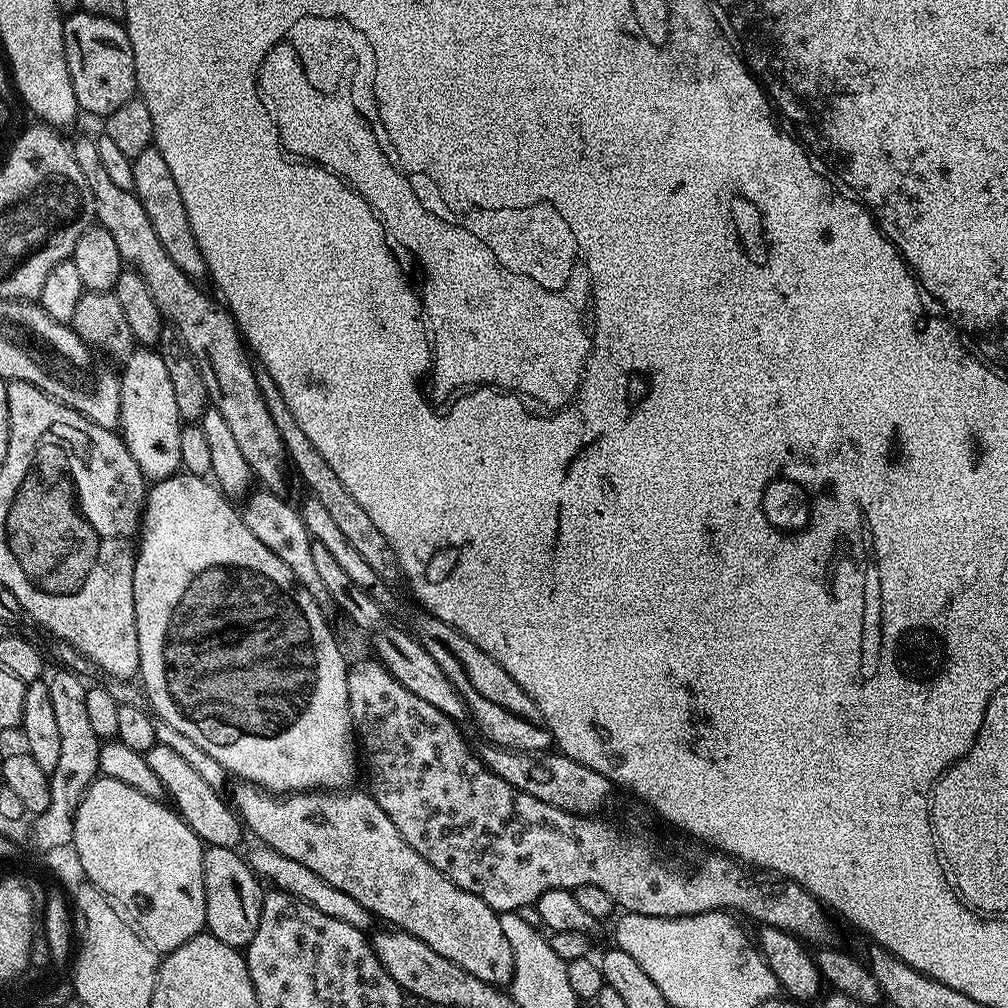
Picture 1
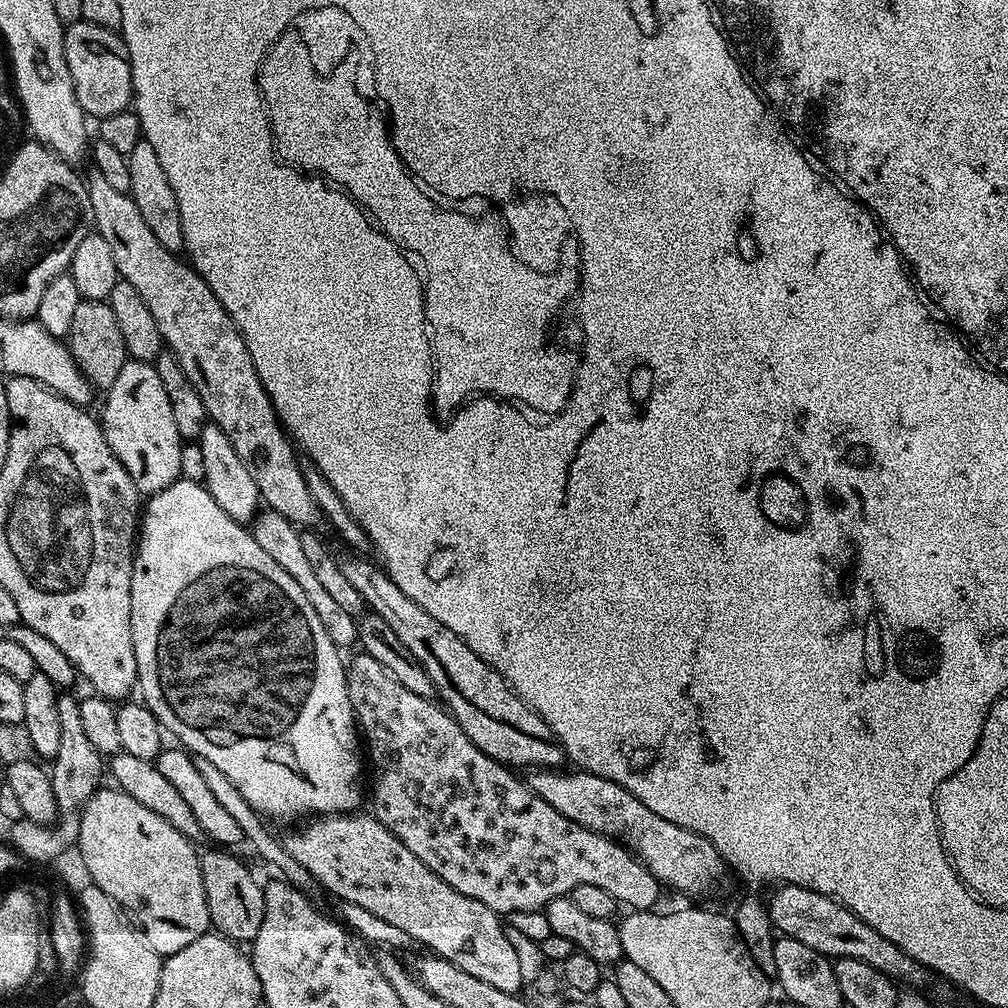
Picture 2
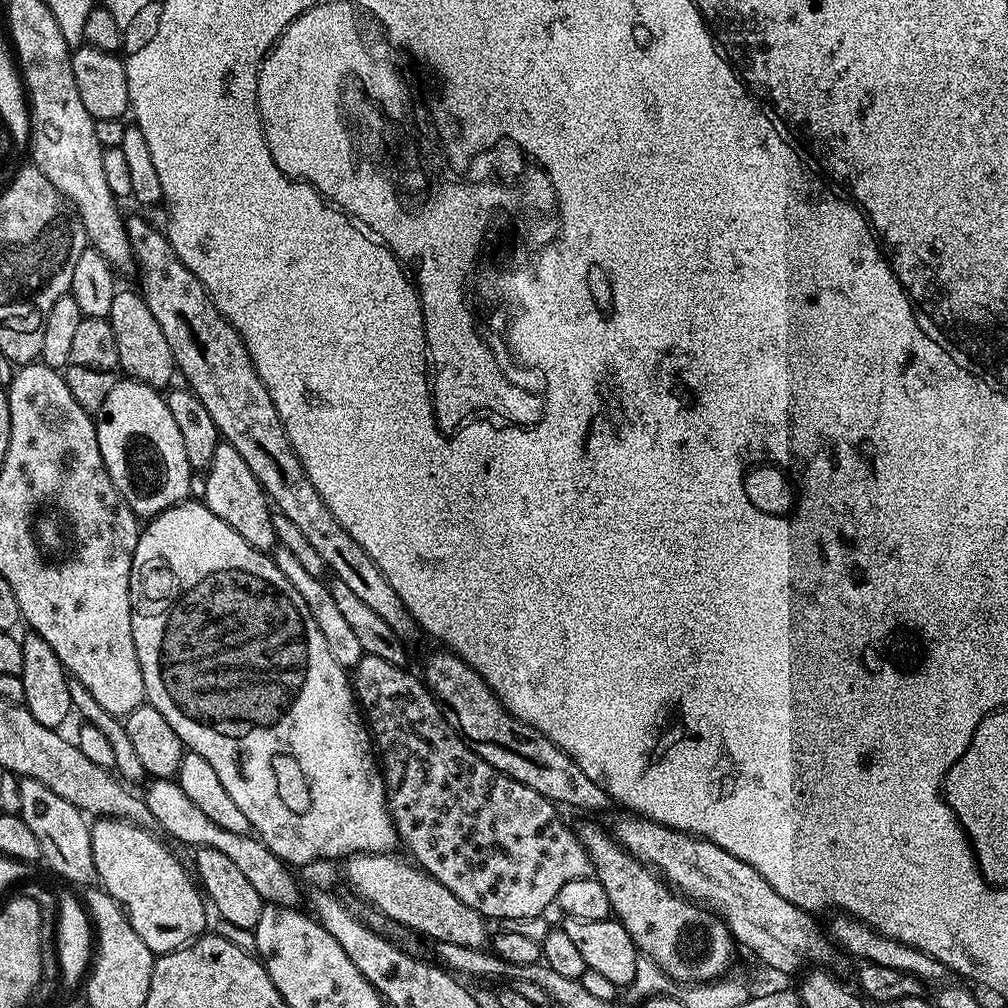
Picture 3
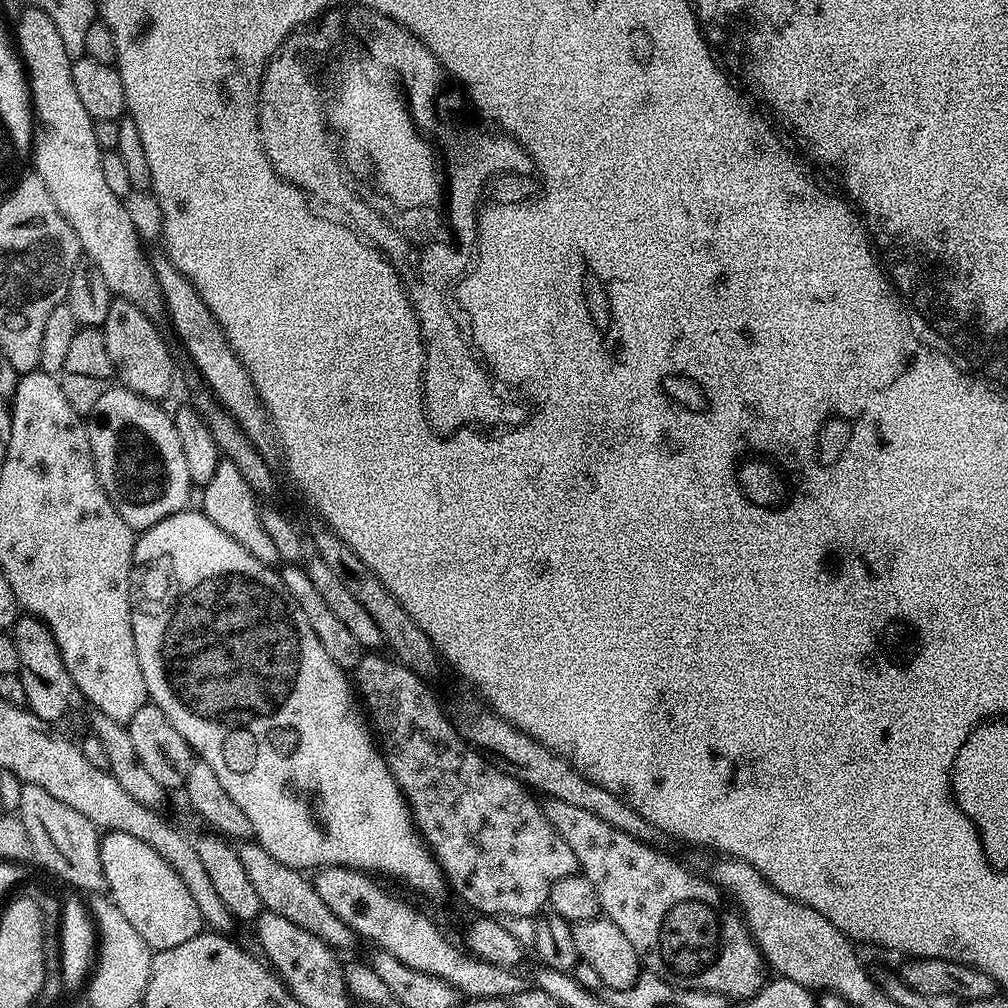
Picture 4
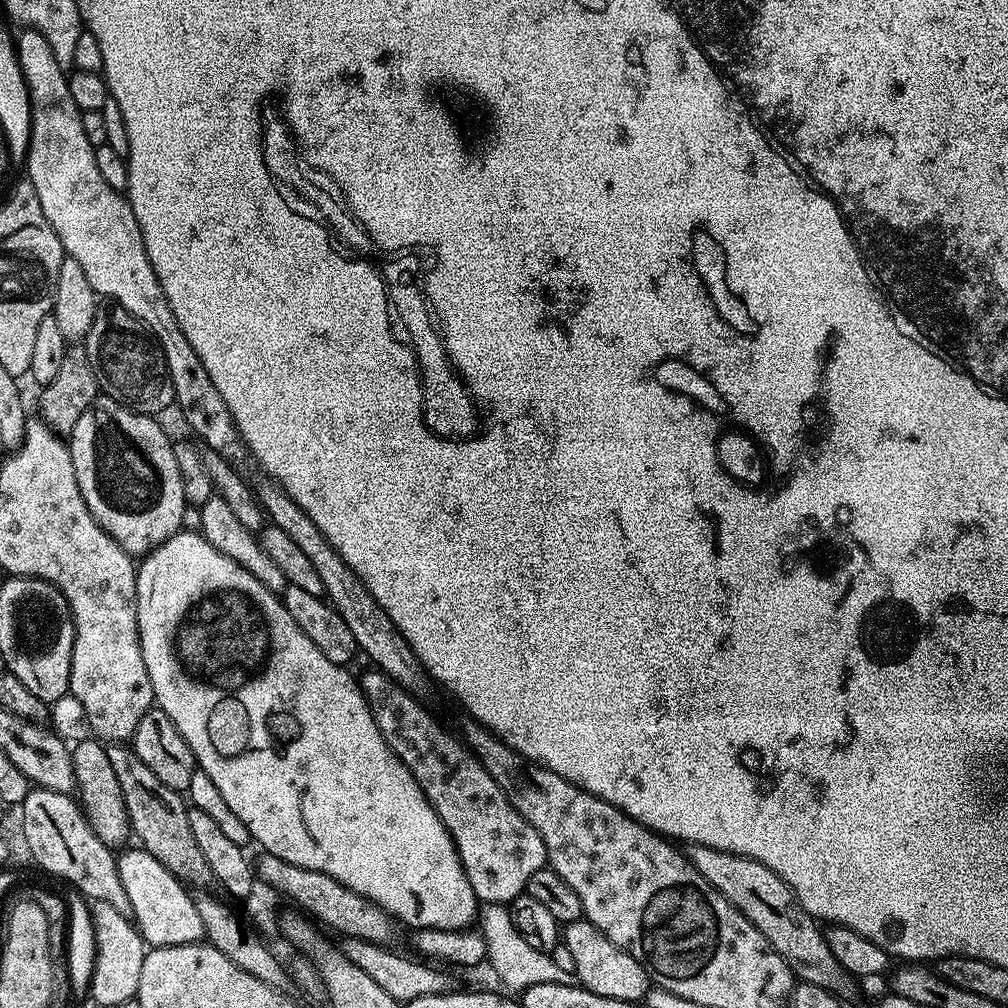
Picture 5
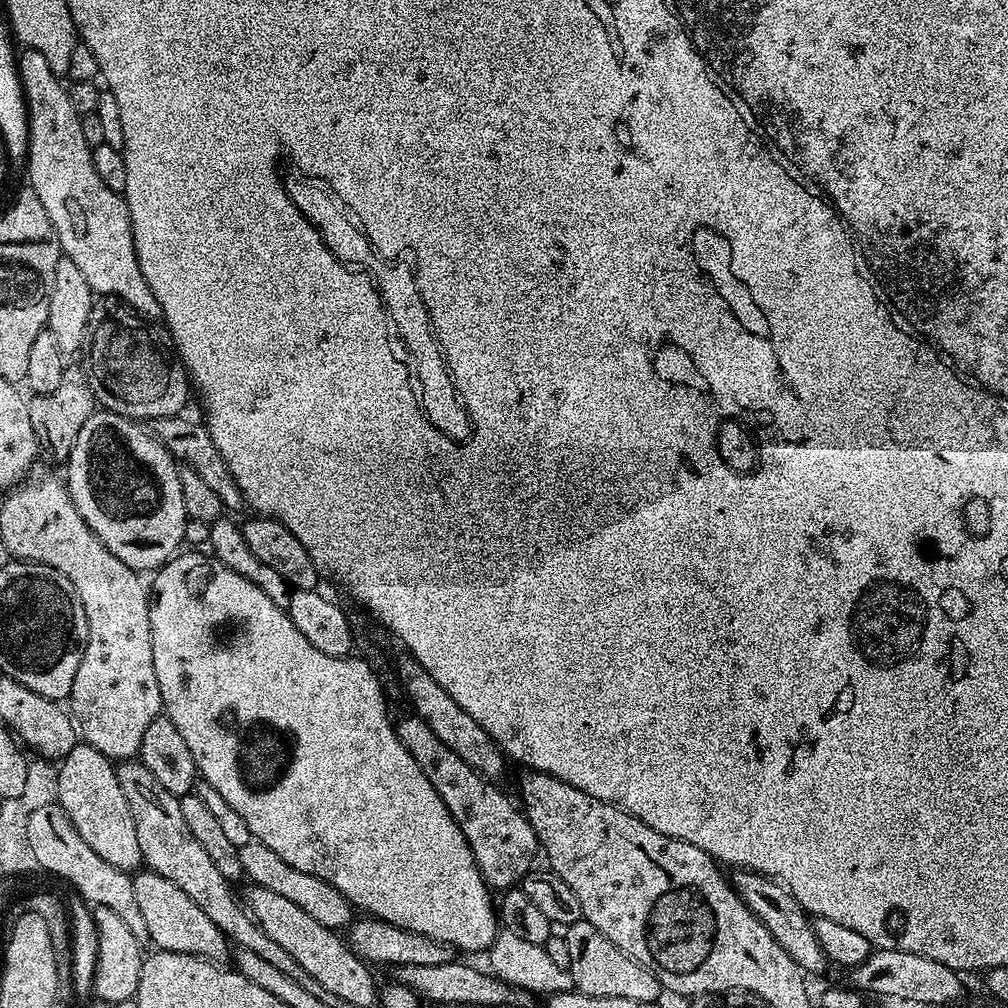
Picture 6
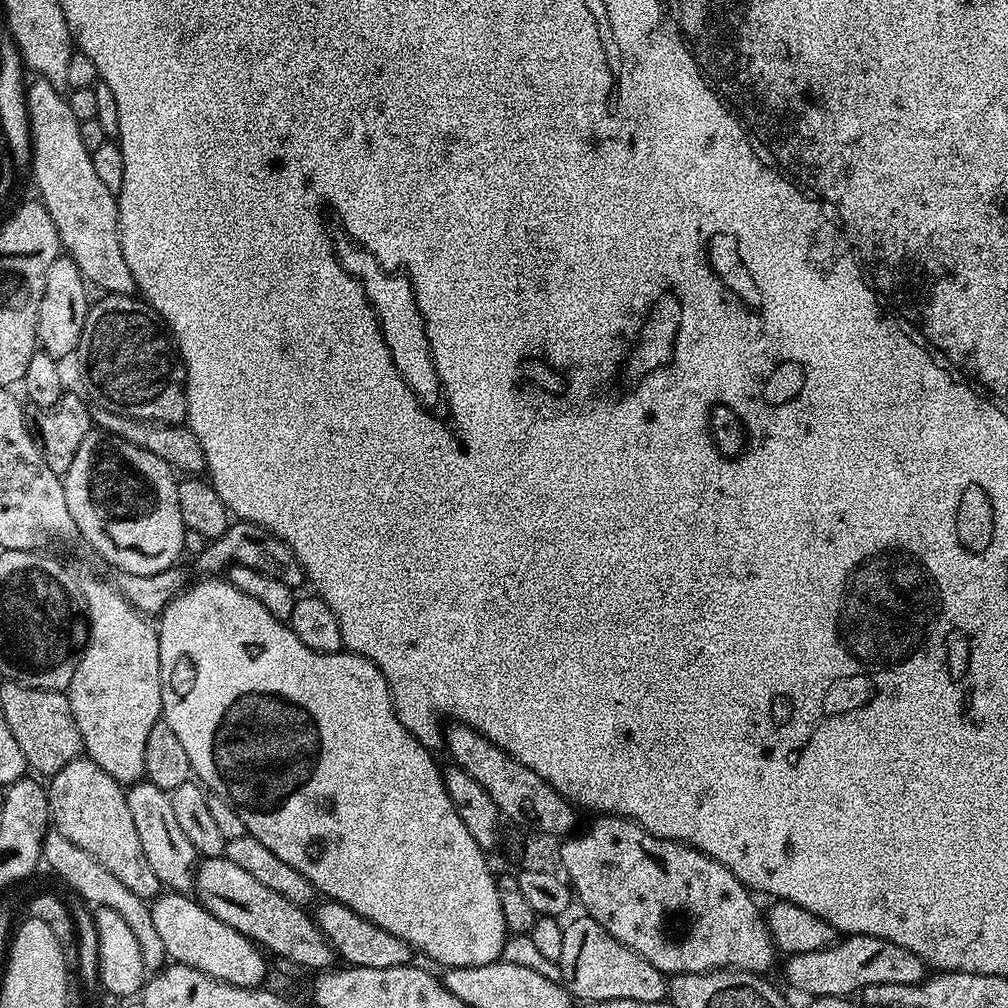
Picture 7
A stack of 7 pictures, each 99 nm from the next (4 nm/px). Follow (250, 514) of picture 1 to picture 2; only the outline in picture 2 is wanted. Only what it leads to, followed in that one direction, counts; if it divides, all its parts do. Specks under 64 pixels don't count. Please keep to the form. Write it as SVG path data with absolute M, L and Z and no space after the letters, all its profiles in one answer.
M264 510L252 522L250 531L252 537L258 542L258 546L262 546L262 550L266 550L266 554L270 554L270 558L274 558L274 562L278 562L278 566L282 566L282 570L286 570L286 574L290 574L290 578L294 578L298 586L302 586L302 594L310 598L310 606L314 606L314 614L318 614L322 626L326 626L326 634L330 634L330 642L334 642L334 646L341 650L352 647L355 649L358 644L357 617L346 614L346 609L318 582L310 561L302 550L302 538L297 525L282 518L280 512Z

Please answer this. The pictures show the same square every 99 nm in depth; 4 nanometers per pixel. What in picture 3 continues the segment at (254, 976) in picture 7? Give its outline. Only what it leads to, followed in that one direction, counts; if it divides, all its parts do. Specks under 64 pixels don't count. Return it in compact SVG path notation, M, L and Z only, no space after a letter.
M100 818L91 829L92 857L99 883L128 913L138 938L146 942L153 954L173 952L205 935L205 897L193 873L184 869L183 862L159 840L155 831L125 818Z

